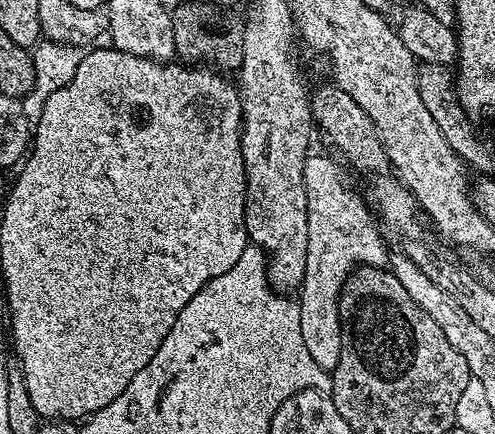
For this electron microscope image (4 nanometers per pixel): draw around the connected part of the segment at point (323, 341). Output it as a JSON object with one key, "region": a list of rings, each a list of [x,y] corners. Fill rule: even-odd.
{"region":[[[314,153],[307,157],[304,188],[308,196],[308,264],[304,268],[302,288],[296,298],[300,308],[300,333],[312,360],[316,360],[320,368],[333,372],[340,360],[342,347],[338,307],[340,292],[346,278],[359,266],[387,265],[388,242],[367,199],[362,199],[352,187],[342,183],[342,174],[332,159]]]}

